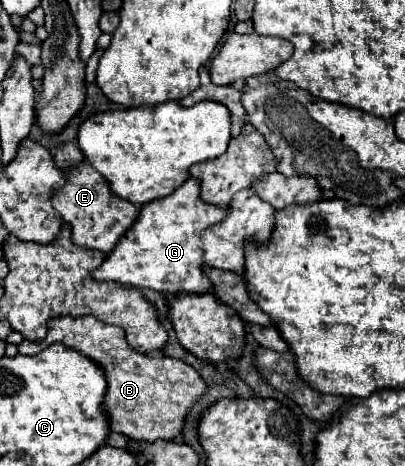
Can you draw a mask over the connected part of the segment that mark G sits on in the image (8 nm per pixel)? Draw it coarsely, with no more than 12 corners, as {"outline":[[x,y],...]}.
{"outline":[[189,178],[141,206],[95,280],[205,294],[201,232],[227,206]]}

